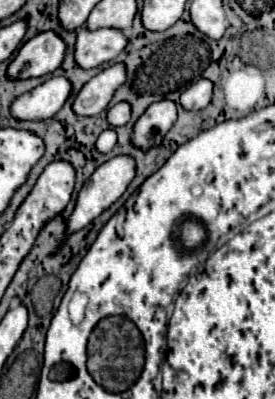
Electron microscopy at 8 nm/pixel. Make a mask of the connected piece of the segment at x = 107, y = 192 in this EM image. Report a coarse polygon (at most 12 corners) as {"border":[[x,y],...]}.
{"border":[[114,156],[78,194],[68,232],[84,228],[126,192],[136,164]]}

